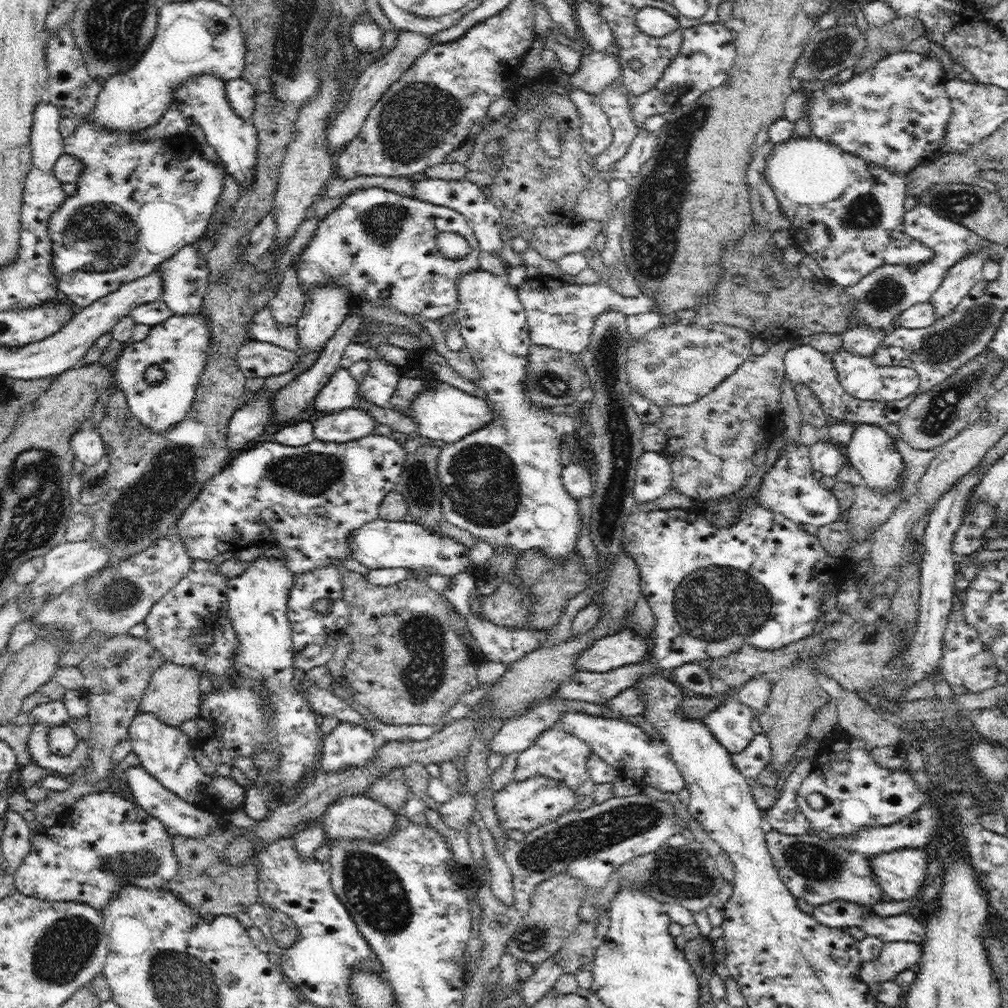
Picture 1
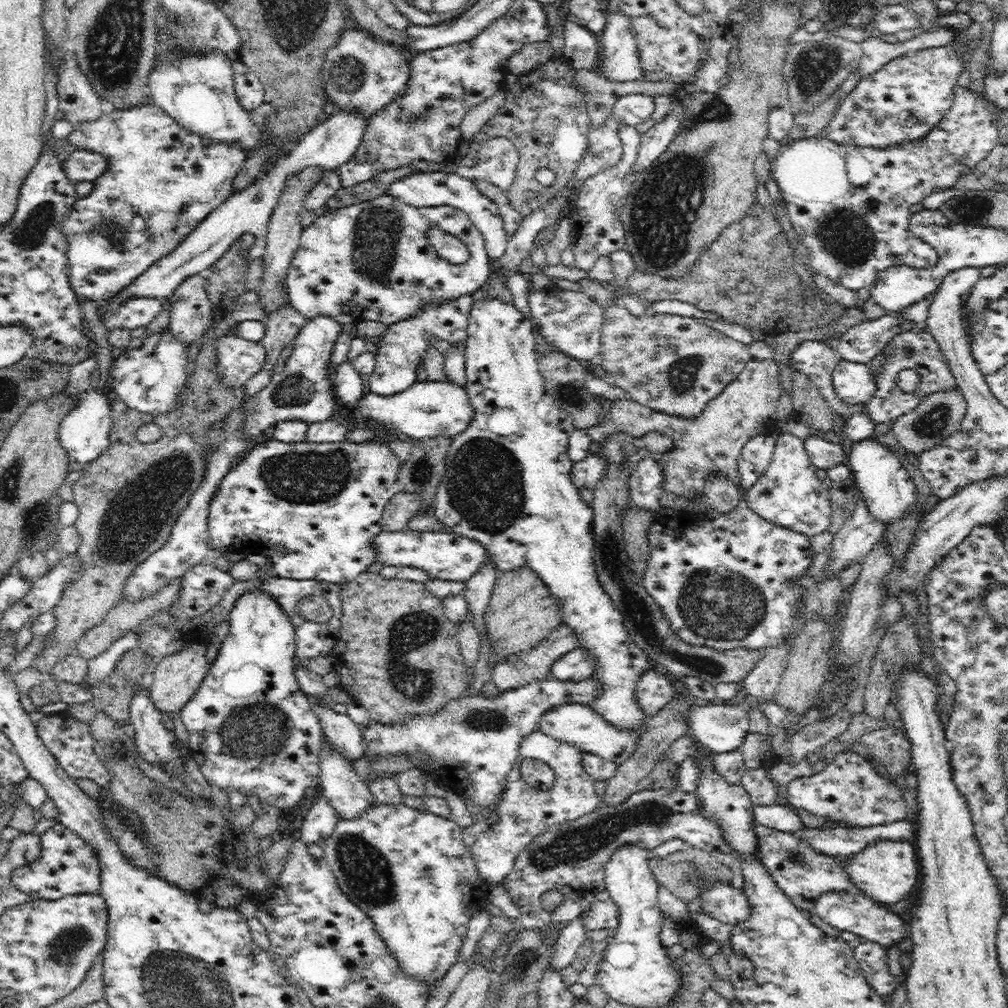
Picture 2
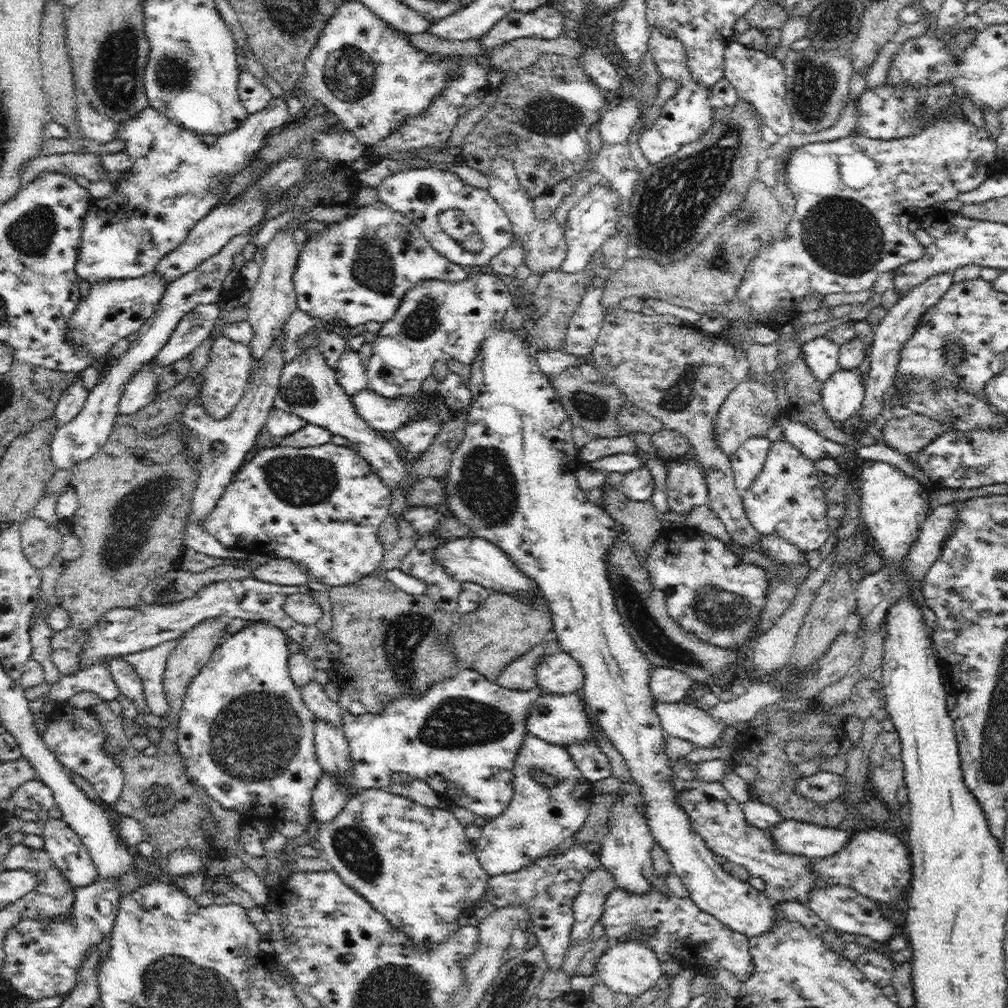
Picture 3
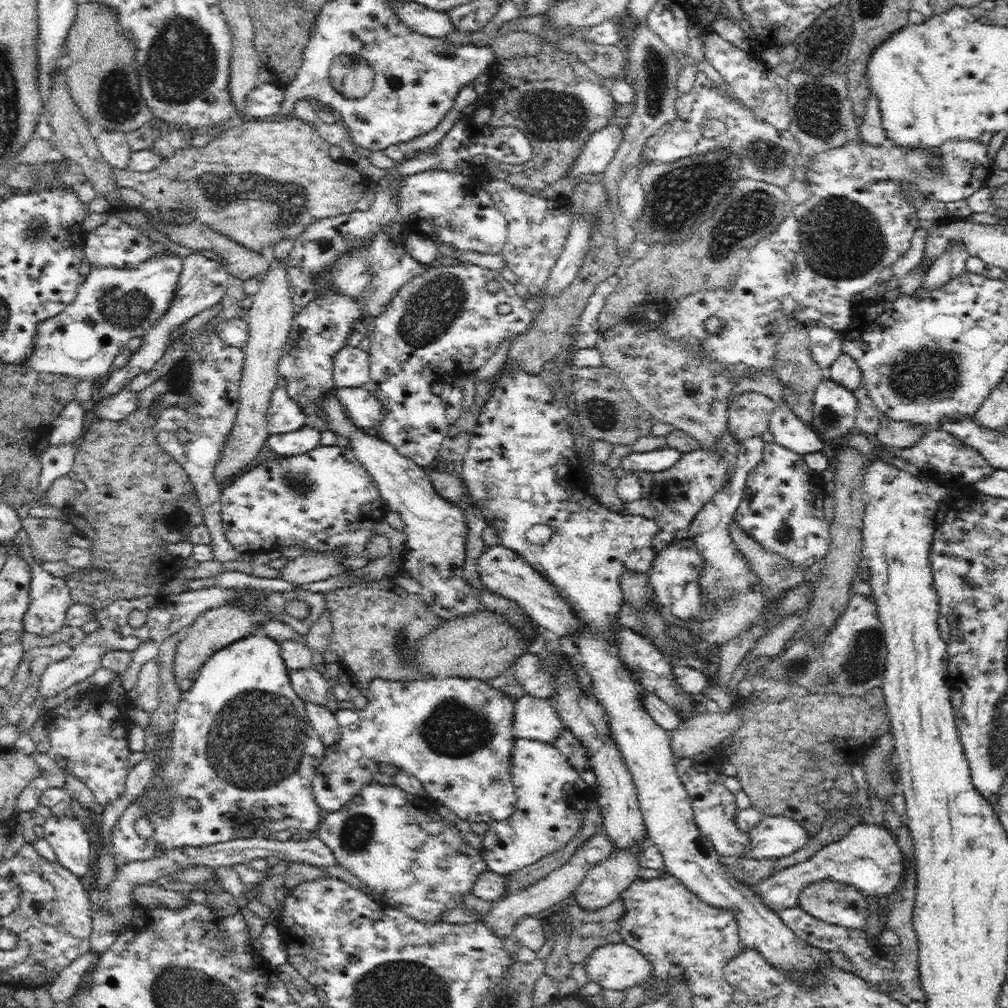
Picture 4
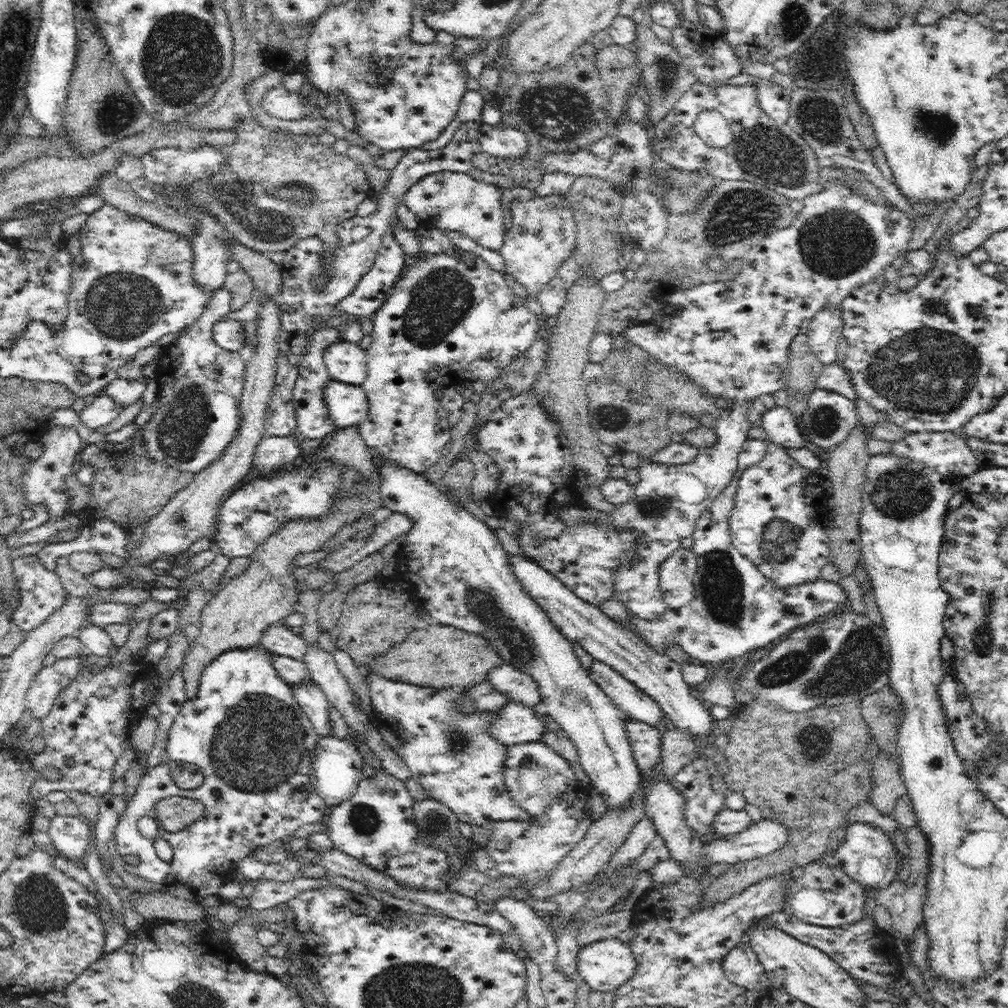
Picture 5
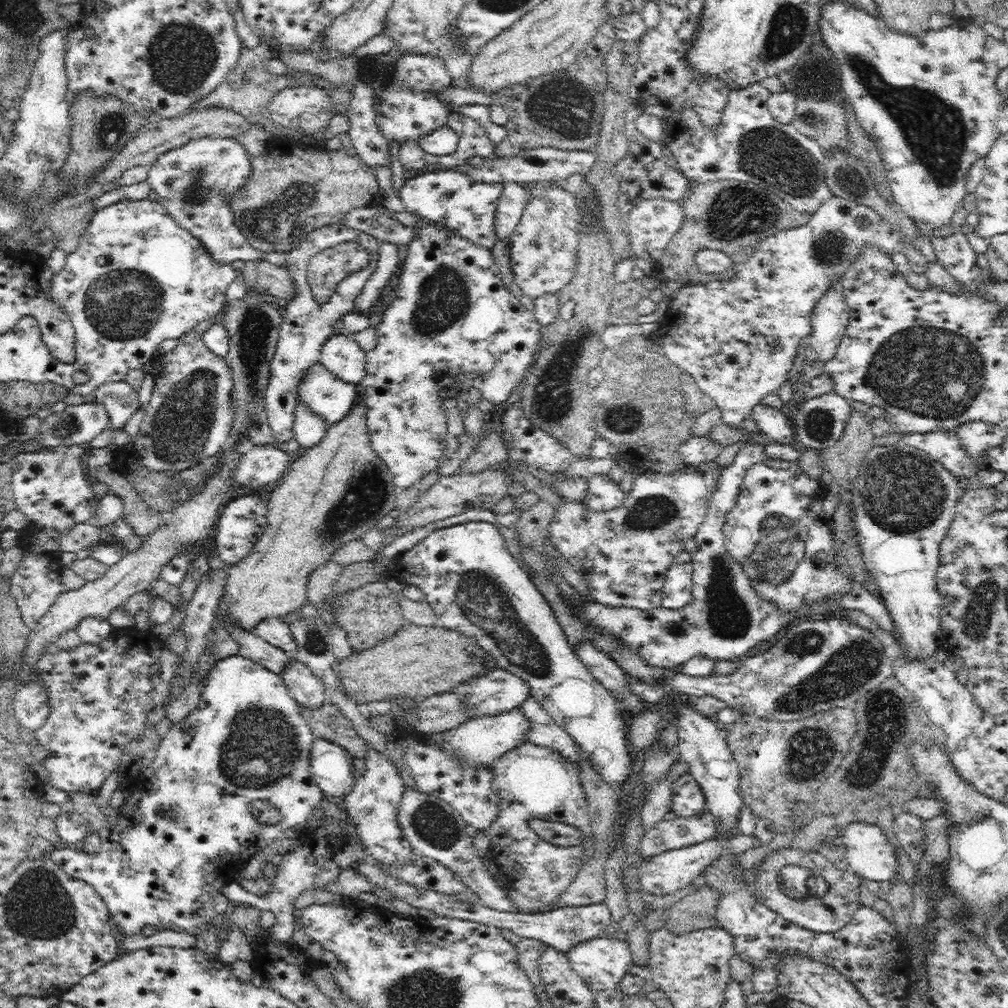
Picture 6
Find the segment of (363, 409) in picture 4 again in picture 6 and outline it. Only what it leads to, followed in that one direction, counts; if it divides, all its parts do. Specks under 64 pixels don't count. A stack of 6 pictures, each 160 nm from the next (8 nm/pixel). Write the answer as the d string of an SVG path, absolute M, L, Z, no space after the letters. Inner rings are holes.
M316 362L298 384L299 402L322 416L329 426L346 418L354 408L358 394L358 386L336 378L320 362Z

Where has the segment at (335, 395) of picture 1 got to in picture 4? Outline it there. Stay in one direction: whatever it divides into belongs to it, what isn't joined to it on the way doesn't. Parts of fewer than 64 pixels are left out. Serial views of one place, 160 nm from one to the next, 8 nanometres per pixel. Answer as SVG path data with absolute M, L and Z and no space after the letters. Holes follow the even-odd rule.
M342 347L333 362L333 382L338 388L361 388L369 380L369 353L358 347Z

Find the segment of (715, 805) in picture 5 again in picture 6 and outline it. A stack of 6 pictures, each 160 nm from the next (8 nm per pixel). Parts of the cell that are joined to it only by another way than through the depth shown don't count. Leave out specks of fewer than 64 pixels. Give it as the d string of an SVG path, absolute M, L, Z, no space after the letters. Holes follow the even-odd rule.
M688 769L672 782L672 812L684 818L705 812L705 794Z

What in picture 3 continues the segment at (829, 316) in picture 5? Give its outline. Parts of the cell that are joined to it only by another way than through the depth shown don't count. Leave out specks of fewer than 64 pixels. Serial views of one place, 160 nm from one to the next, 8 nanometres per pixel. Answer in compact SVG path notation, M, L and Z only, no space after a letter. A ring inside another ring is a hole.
M827 337L814 338L803 344L803 358L816 381L824 384L834 372L841 370L839 345Z

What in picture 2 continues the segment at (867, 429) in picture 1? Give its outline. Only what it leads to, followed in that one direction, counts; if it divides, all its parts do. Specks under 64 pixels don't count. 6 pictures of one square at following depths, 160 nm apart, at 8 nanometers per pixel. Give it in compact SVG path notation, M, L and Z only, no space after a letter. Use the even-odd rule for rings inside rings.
M876 434L871 438L848 444L846 462L854 472L854 478L861 496L874 518L884 524L892 524L900 518L906 518L915 510L918 492L914 482L910 480L908 470L902 465L902 460L888 446L878 442Z

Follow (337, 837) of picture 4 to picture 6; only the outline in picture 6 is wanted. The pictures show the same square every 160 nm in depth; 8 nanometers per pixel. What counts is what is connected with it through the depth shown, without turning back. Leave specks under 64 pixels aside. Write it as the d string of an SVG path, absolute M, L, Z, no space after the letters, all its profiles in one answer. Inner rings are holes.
M368 746L365 756L364 775L355 779L350 792L340 804L346 809L350 835L356 834L362 841L369 860L380 864L410 864L414 860L414 849L396 820L397 810L405 791L404 782L397 766L389 757Z

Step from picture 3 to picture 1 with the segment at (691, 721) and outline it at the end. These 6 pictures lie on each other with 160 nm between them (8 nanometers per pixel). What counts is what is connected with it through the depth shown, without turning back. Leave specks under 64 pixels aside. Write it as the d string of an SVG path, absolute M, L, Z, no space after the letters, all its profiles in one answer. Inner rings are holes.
M738 698L726 700L711 710L703 723L730 754L742 752L756 736L750 729L754 710L740 703Z

